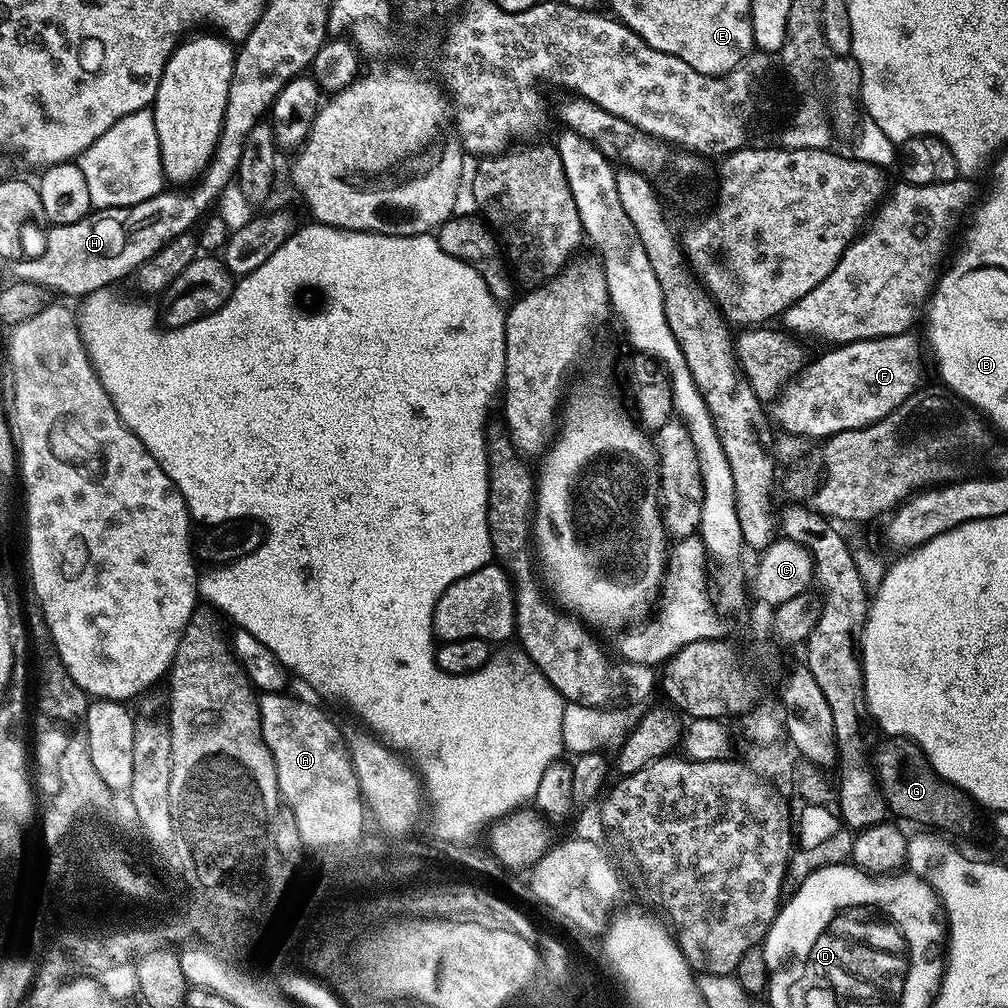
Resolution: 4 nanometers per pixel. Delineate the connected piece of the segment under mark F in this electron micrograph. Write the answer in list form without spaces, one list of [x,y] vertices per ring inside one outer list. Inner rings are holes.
[[[911,331],[903,332],[897,336],[883,336],[882,338],[874,338],[873,340],[859,340],[858,342],[850,342],[849,344],[842,344],[839,346],[829,347],[828,352],[824,352],[816,361],[805,363],[804,367],[784,385],[779,396],[776,397],[774,403],[770,408],[770,416],[774,421],[775,427],[780,428],[784,432],[789,432],[792,436],[816,436],[815,438],[827,438],[845,432],[846,430],[854,430],[855,428],[868,428],[874,422],[878,422],[882,418],[886,418],[891,414],[898,405],[907,400],[913,392],[921,387],[920,384],[920,348],[922,352],[922,344],[912,337]]]

